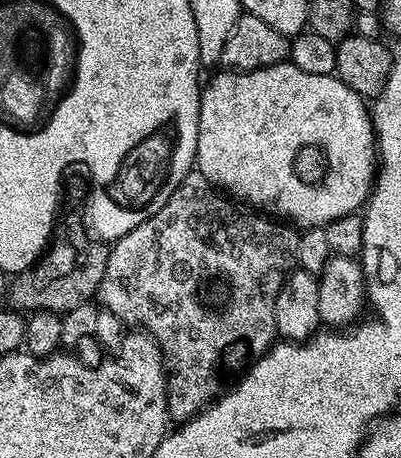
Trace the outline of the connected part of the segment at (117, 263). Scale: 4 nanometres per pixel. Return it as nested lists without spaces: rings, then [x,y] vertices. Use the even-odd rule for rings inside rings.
[[[192,170],[182,179],[180,186],[172,194],[172,198],[168,198],[168,202],[164,206],[160,206],[160,210],[156,210],[156,214],[152,214],[144,222],[140,222],[140,226],[136,226],[127,232],[122,232],[113,241],[110,253],[108,254],[108,264],[105,267],[103,280],[100,282],[96,293],[97,303],[103,309],[106,307],[116,319],[130,324],[126,326],[133,326],[135,329],[148,332],[151,338],[157,342],[158,349],[162,355],[162,369],[166,372],[166,405],[170,411],[170,420],[174,422],[185,422],[192,419],[207,404],[218,399],[224,388],[222,379],[226,376],[226,363],[229,362],[230,355],[233,352],[238,352],[239,369],[245,370],[255,360],[260,359],[269,348],[274,347],[276,341],[279,339],[278,327],[276,326],[276,294],[280,290],[282,283],[286,281],[288,273],[295,267],[298,254],[299,233],[289,223],[275,222],[265,215],[255,214],[250,210],[241,212],[237,207],[241,208],[237,203],[227,199],[214,185],[207,182],[202,177],[201,172]],[[209,276],[223,276],[226,279],[227,286],[230,287],[230,297],[226,300],[226,308],[220,309],[219,312],[209,312],[206,309],[205,302],[198,297],[198,291],[202,288],[202,280],[208,279]]]

